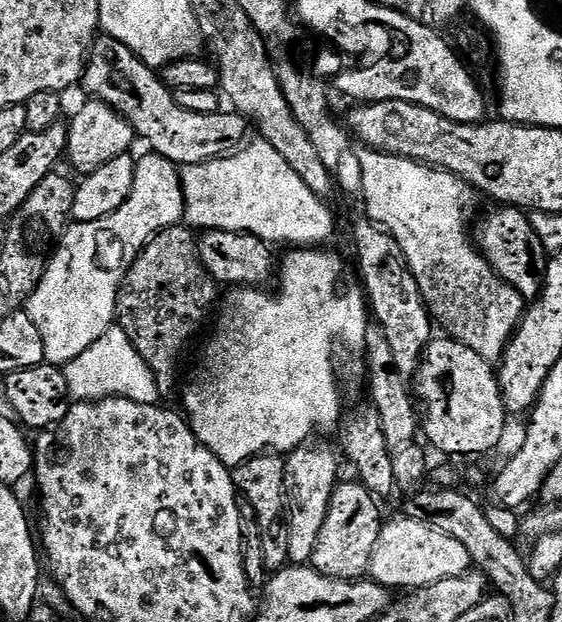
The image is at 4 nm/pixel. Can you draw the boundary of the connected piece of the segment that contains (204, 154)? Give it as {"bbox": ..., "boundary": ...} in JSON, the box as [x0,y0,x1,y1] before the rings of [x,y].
{"bbox":[80,37,247,168],"boundary":[[[95,37],[84,63],[80,86],[90,93],[87,95],[91,99],[106,102],[128,120],[135,135],[141,141],[143,138],[153,153],[172,160],[179,168],[233,154],[247,141],[246,118],[237,112],[188,112],[188,108],[178,103],[175,91],[168,89],[151,67],[115,38]]]}

